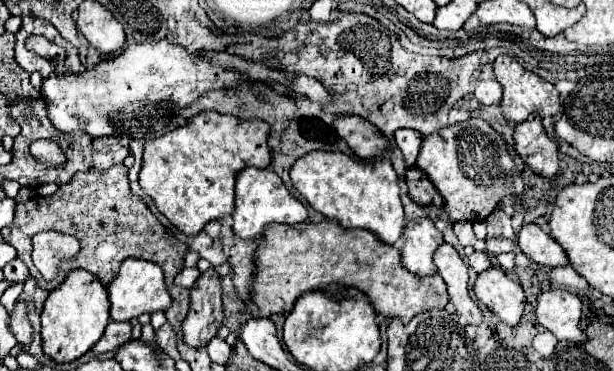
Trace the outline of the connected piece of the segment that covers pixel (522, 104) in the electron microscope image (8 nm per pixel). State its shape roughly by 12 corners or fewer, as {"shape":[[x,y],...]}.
{"shape":[[510,55],[494,61],[504,87],[502,115],[522,123],[530,113],[560,111],[556,87]]}

